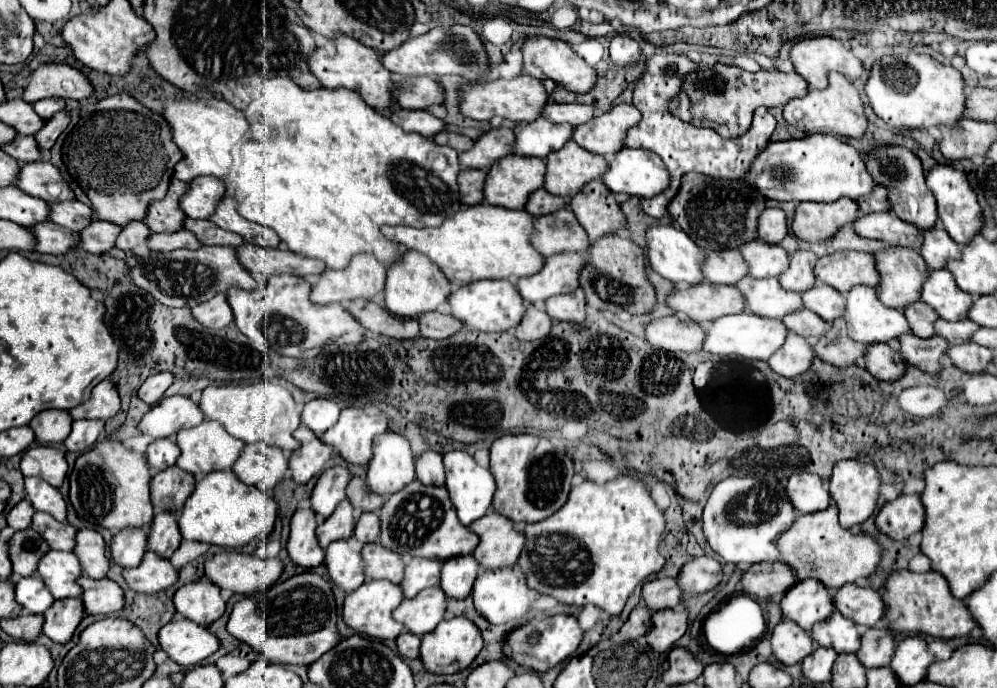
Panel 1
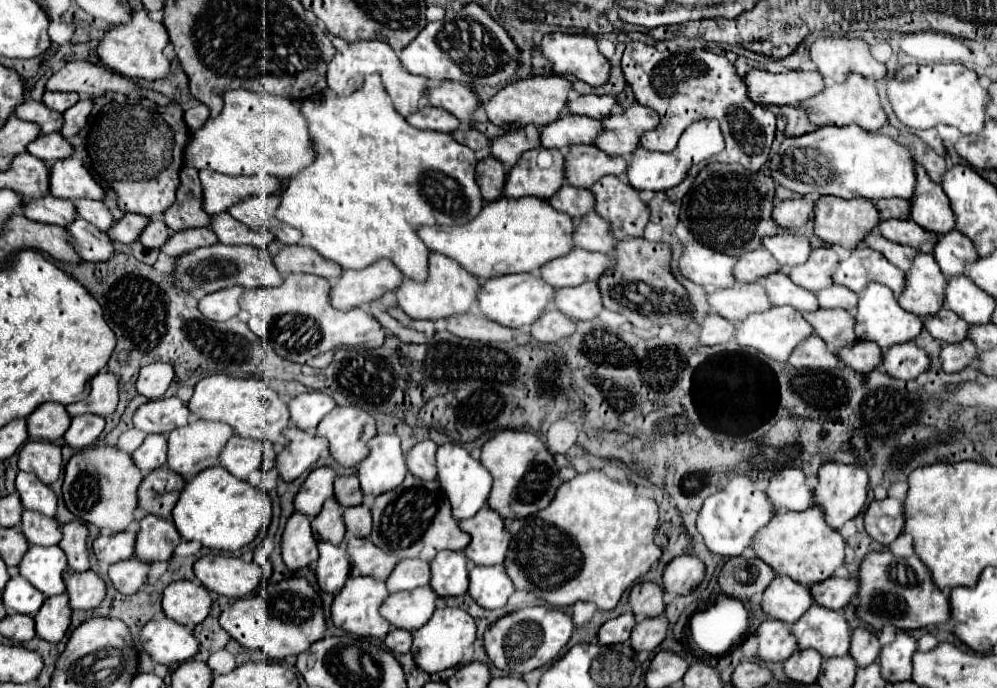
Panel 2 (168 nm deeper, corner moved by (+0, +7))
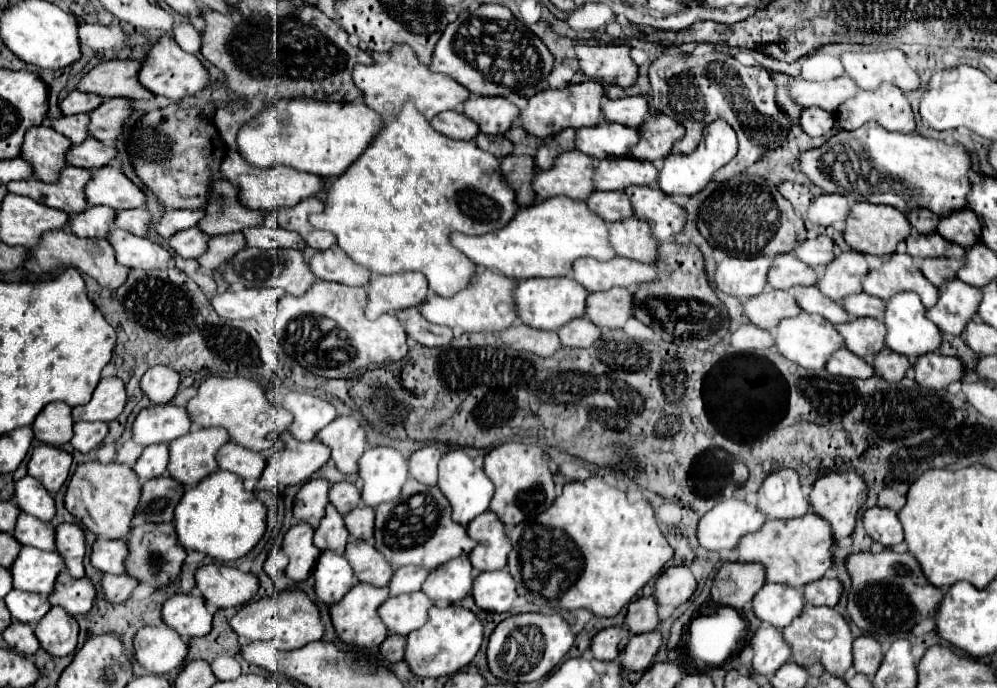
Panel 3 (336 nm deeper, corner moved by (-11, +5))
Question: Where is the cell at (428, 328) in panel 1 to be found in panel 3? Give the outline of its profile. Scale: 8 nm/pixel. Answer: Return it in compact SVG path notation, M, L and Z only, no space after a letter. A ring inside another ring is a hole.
M513 324L511 328L507 328L505 332L501 332L497 336L513 350L525 350L525 352L537 354L541 358L553 356L555 352L559 352L563 348L557 332L535 330L527 324Z

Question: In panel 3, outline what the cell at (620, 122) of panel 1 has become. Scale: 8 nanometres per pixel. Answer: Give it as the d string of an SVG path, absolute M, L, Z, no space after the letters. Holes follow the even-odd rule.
M651 114L639 126L639 132L641 140L631 150L631 156L637 160L651 160L651 162L665 158L673 150L675 142L679 142L679 138L683 138L685 134L683 126L665 114Z

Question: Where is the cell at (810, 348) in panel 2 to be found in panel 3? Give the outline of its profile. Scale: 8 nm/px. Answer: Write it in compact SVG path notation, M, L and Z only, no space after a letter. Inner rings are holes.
M841 348L831 356L831 360L827 362L827 372L835 374L835 376L845 376L845 378L871 378L871 376L875 376L873 366L867 360L851 354L847 348Z

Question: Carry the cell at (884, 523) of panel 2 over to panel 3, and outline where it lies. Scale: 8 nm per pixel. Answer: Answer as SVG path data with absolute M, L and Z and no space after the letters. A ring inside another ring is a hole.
M879 506L867 508L863 512L863 526L865 532L883 546L893 546L903 542L903 526L897 518L897 512L889 508L879 508Z

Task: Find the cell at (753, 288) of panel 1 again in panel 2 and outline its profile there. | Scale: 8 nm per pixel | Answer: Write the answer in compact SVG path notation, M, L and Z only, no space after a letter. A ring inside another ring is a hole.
M774 272L772 276L764 276L762 284L764 284L764 290L774 306L792 306L796 310L808 310L808 312L818 310L816 294L796 286L782 272Z

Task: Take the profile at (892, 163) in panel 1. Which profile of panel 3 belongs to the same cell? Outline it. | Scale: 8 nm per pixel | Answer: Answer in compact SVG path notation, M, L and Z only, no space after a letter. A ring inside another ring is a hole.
M959 210L947 218L941 218L937 232L943 234L943 238L951 238L951 242L963 248L971 246L971 242L981 242L981 226L977 214L971 210Z

